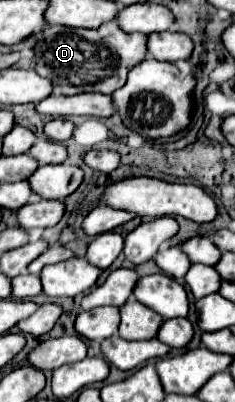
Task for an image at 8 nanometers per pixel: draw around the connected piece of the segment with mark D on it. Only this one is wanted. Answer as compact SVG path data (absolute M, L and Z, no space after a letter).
M117 21L101 25L101 29L61 29L61 25L49 25L43 31L37 47L37 67L35 71L53 81L53 93L75 95L85 91L97 91L111 95L125 85L127 73L145 59L147 55L147 35L125 33Z

